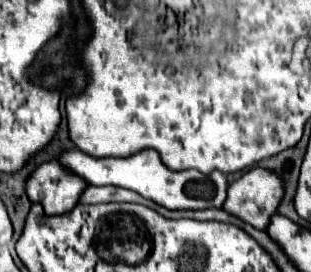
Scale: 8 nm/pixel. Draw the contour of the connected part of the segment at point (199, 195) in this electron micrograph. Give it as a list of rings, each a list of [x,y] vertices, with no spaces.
[[[81,150],[65,152],[59,162],[81,178],[85,178],[91,186],[121,186],[139,192],[141,196],[153,200],[159,206],[169,210],[205,210],[205,208],[221,208],[227,198],[227,178],[215,170],[211,174],[201,174],[199,170],[181,170],[173,172],[165,164],[161,164],[157,150],[143,150],[133,154],[131,158],[93,158]]]

